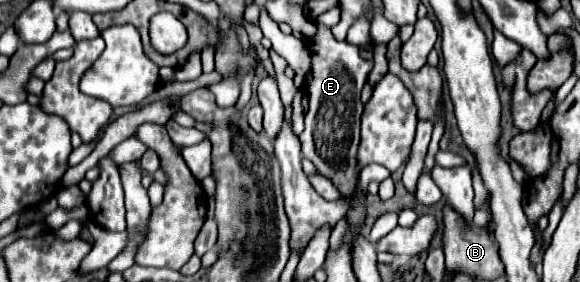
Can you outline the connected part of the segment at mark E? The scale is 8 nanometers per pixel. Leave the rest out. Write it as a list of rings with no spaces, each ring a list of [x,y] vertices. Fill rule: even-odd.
[[[318,25],[318,35],[310,45],[312,51],[312,71],[306,77],[304,91],[310,99],[310,109],[306,113],[306,129],[300,135],[302,155],[310,159],[316,169],[334,181],[342,195],[350,195],[358,181],[356,151],[360,143],[360,115],[362,101],[360,91],[372,69],[372,61],[364,61],[358,55],[358,47],[346,41],[336,41],[330,27]]]

